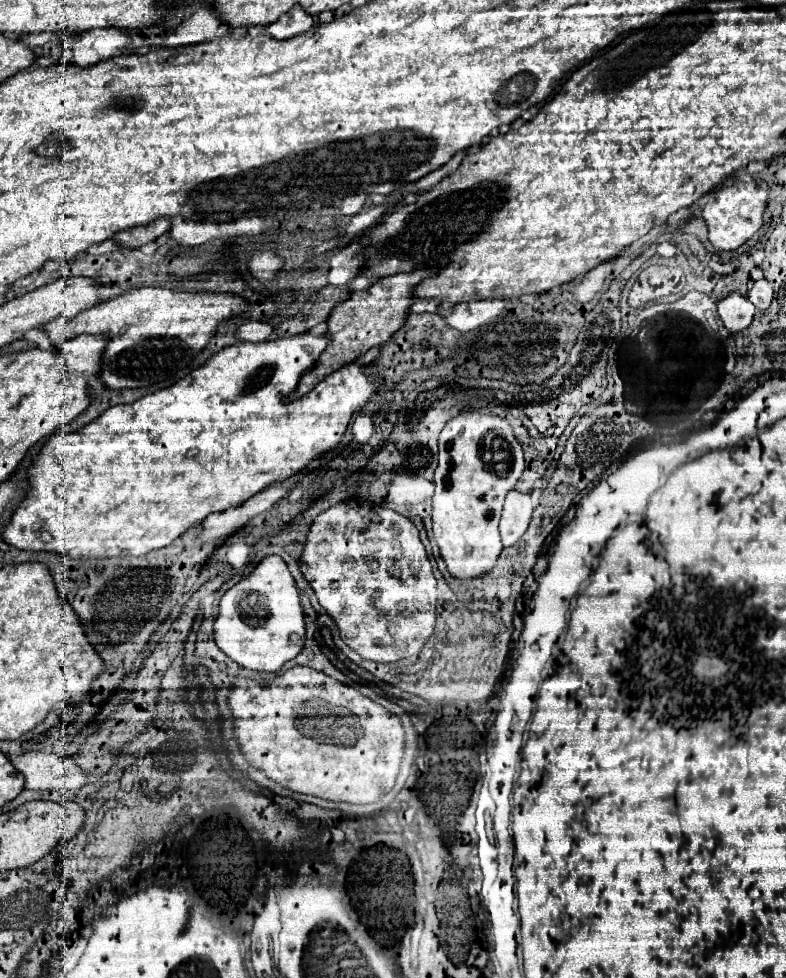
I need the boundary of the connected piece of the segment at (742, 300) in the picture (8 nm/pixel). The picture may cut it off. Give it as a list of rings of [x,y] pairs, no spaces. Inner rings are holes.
[[[732,292],[718,302],[718,314],[730,332],[740,332],[748,328],[752,324],[754,312],[756,306],[740,292]]]

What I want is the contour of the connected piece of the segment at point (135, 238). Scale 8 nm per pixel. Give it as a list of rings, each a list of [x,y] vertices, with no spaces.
[[[160,218],[160,220],[154,220],[152,224],[146,224],[140,228],[130,228],[128,232],[118,232],[114,238],[116,238],[116,244],[120,244],[124,248],[140,248],[146,242],[158,240],[168,230],[170,230],[170,218]]]

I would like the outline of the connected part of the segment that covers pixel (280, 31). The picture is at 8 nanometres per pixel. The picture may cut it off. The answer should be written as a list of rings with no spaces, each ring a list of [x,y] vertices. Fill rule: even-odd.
[[[292,8],[292,12],[286,12],[276,24],[270,24],[266,28],[266,34],[276,40],[288,40],[296,34],[302,34],[304,30],[310,30],[314,26],[312,16],[308,16],[302,8]]]

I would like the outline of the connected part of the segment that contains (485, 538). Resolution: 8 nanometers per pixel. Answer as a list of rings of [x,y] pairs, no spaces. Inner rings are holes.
[[[464,412],[452,418],[438,436],[438,448],[432,508],[434,538],[450,574],[472,580],[488,572],[500,556],[498,520],[506,494],[524,472],[522,448],[508,420],[480,412]]]

